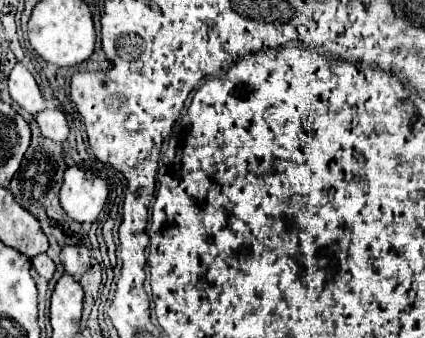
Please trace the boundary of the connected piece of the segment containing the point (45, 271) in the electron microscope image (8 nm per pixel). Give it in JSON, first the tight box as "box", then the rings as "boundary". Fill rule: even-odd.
{"box":[32,254,56,280],"boundary":[[[46,254],[34,256],[34,258],[32,258],[32,264],[34,264],[36,272],[38,272],[42,278],[46,278],[46,280],[50,280],[52,274],[54,274],[54,270],[56,270],[56,264],[54,264]]]}

